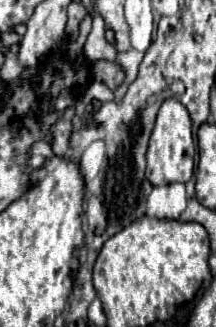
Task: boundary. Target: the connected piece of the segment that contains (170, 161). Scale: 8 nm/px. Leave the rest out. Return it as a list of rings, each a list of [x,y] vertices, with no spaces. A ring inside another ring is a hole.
[[[168,97],[158,111],[156,125],[150,137],[150,145],[146,153],[148,159],[146,175],[152,181],[152,185],[166,185],[174,181],[186,183],[194,173],[194,155],[196,155],[196,147],[192,137],[190,113],[186,111],[186,107],[182,107],[182,103],[176,97]]]

